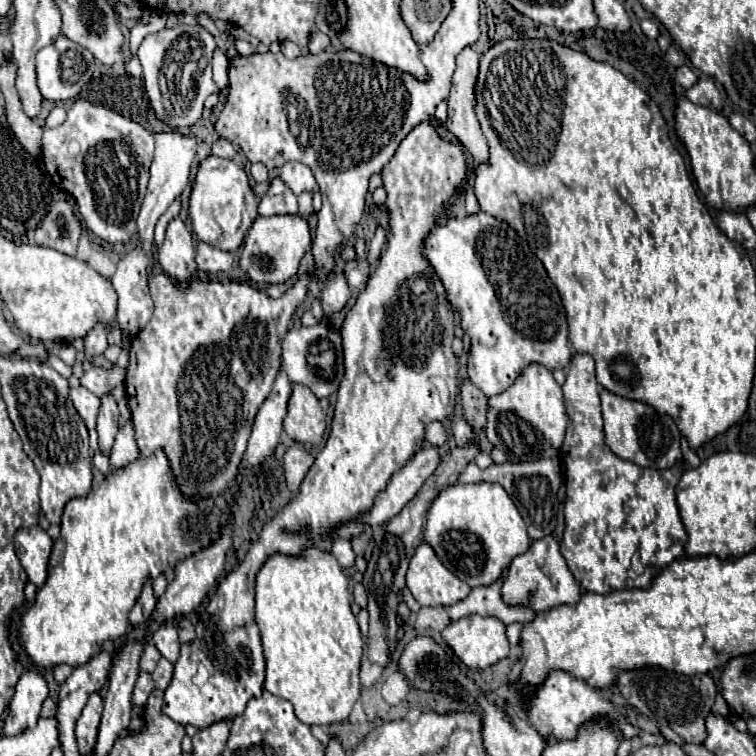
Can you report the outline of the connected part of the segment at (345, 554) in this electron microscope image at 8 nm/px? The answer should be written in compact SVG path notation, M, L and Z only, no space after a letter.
M341 538L335 540L331 544L331 552L337 558L337 562L341 564L341 568L351 568L355 564L355 552L353 552L349 540L341 540Z

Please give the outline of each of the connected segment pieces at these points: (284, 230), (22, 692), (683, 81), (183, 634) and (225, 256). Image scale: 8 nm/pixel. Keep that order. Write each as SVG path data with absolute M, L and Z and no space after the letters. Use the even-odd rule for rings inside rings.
M275 214L269 218L257 216L243 240L241 268L249 276L251 282L283 284L297 274L301 258L305 256L307 250L311 250L311 230L309 230L309 224L305 218L301 218L299 214L295 214L295 216ZM257 262L261 262L261 264L257 264Z
M35 670L25 672L19 678L15 686L15 694L9 702L9 714L3 722L3 736L15 736L27 728L33 728L39 718L41 704L47 696L49 696L49 688L45 678Z
M681 66L681 68L677 68L677 82L683 88L691 88L697 82L697 74L689 66Z
M183 618L181 622L179 622L179 640L181 642L191 642L195 638L195 628L193 628L193 624L187 620L187 618Z
M199 242L197 246L197 268L207 274L215 272L225 272L233 264L233 254L225 250L217 250L205 242Z

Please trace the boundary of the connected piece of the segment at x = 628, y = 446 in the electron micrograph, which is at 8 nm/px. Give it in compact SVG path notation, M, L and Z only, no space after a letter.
M601 390L601 410L605 422L605 444L619 458L635 462L641 468L659 470L671 468L677 460L681 460L681 434L675 420L669 414L659 414L653 406L645 402L621 398L617 394L611 394L609 390Z

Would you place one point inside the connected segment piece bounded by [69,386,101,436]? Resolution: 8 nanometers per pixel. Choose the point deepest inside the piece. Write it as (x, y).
(87, 404)

